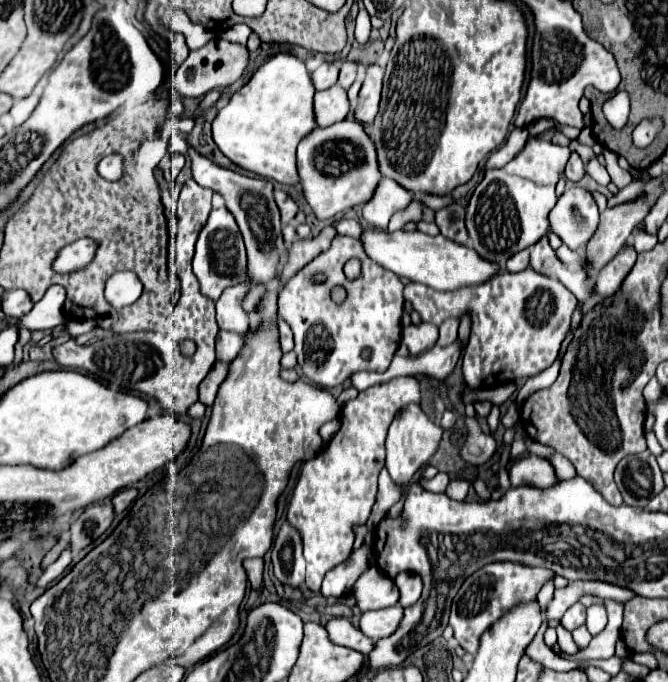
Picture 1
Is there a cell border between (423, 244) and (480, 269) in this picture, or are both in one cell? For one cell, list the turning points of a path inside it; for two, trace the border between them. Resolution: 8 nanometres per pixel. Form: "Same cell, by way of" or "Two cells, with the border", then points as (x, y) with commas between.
Same cell, by way of (452, 251)

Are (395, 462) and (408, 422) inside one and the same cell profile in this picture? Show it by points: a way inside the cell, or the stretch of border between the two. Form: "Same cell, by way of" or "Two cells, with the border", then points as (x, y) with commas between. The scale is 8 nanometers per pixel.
Same cell, by way of (399, 438)

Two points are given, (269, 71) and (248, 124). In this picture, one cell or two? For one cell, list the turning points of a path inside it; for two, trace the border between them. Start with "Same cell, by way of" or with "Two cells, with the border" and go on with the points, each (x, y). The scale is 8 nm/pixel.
Same cell, by way of (260, 115)

